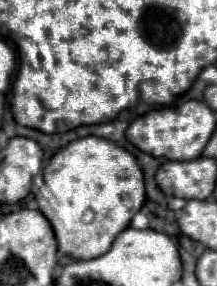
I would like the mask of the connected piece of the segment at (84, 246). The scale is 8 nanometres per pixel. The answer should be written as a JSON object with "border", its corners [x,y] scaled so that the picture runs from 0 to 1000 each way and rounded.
{"border":[[[392,476],[318,497],[226,559],[198,594],[198,629],[198,650],[161,678],[175,734],[226,762],[272,846],[272,874],[346,909],[456,902],[456,888],[484,888],[512,867],[530,825],[594,790],[613,748],[668,706],[659,601],[622,545],[530,497],[456,476]]]}

